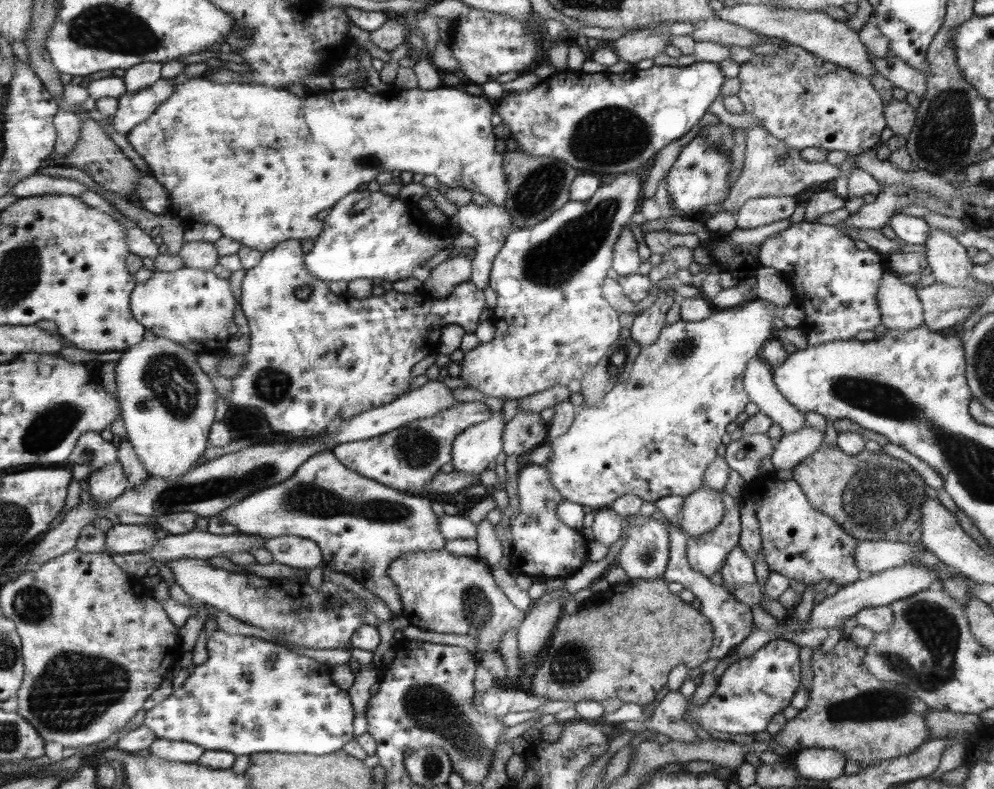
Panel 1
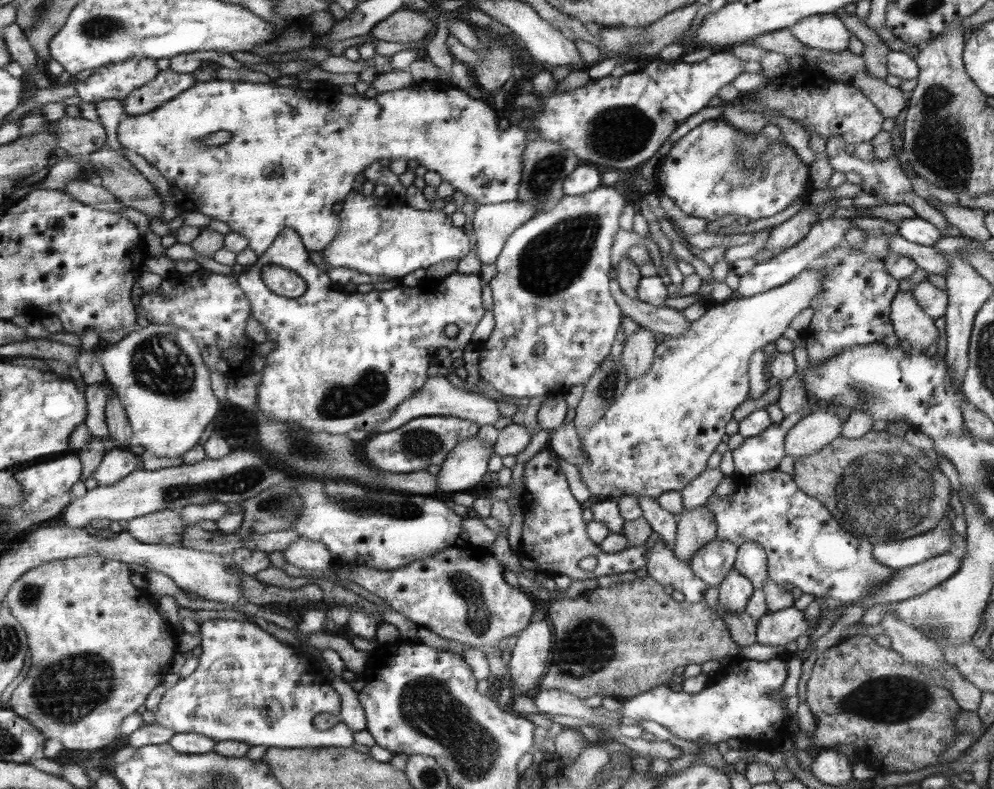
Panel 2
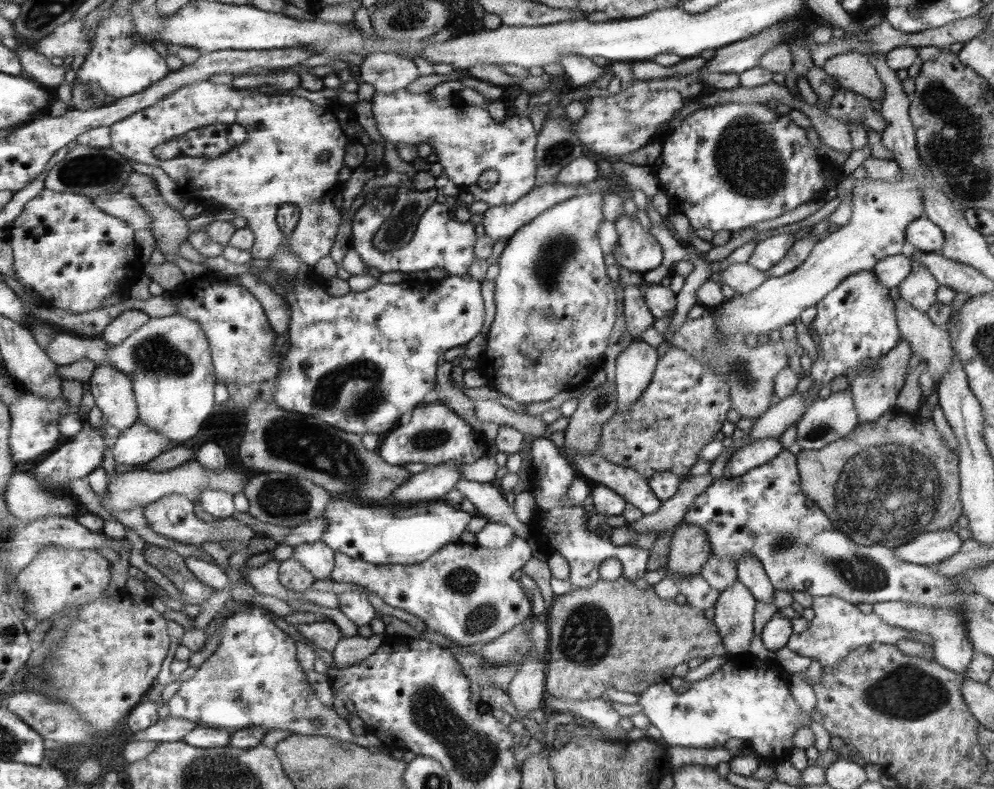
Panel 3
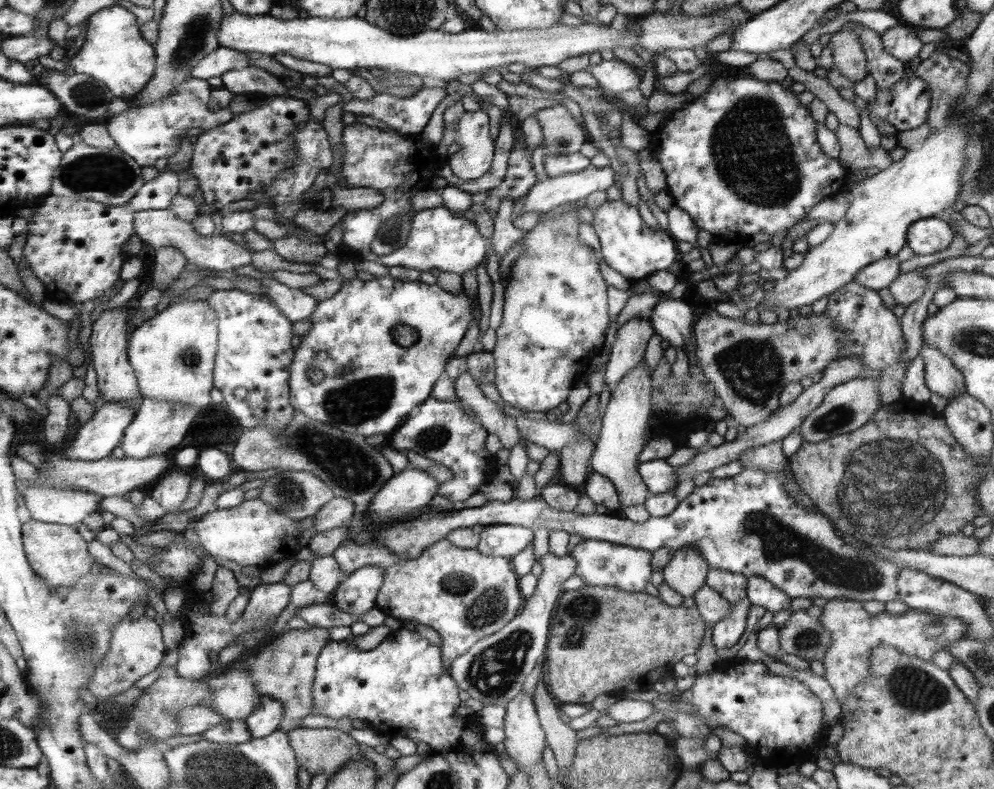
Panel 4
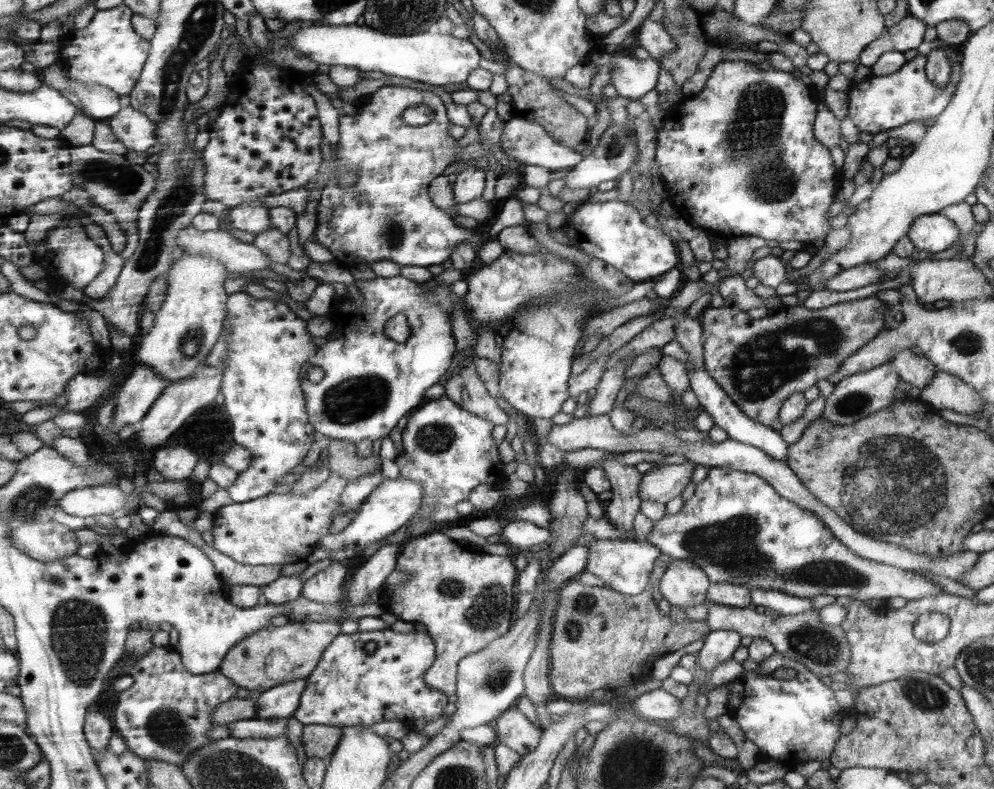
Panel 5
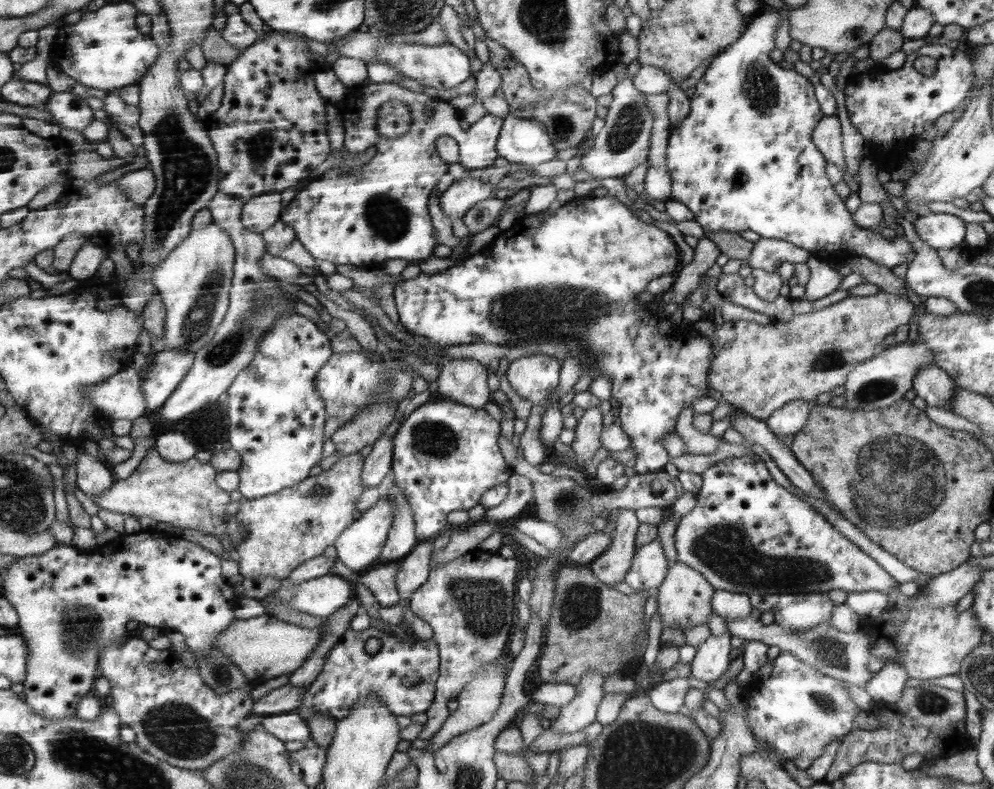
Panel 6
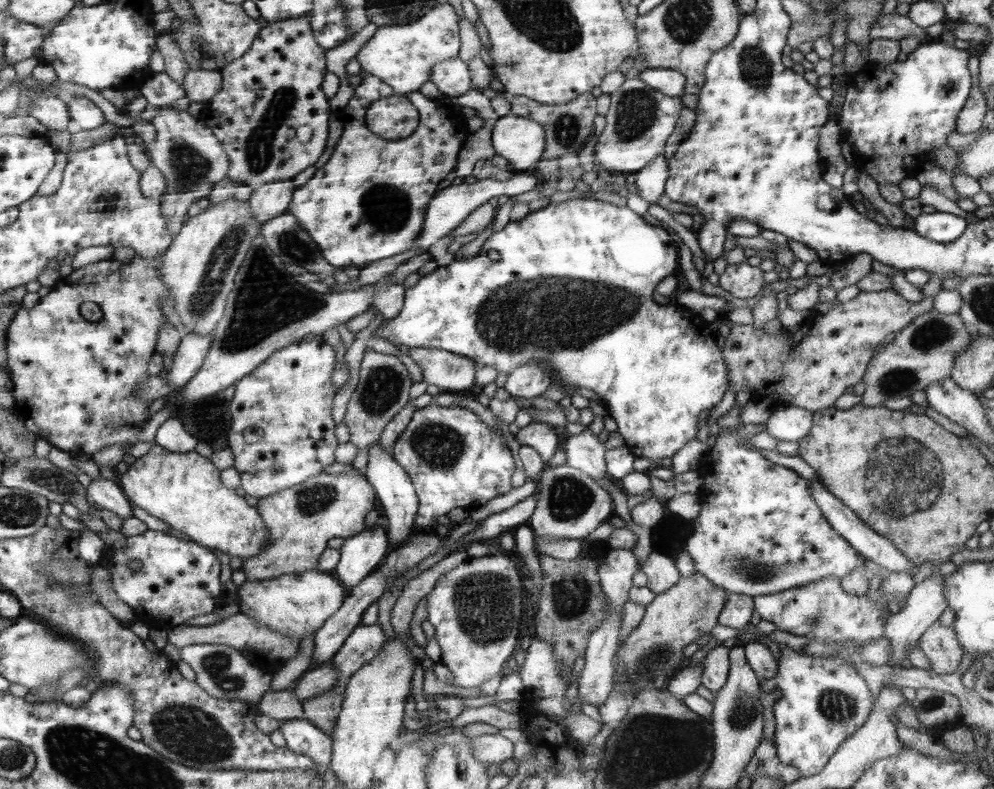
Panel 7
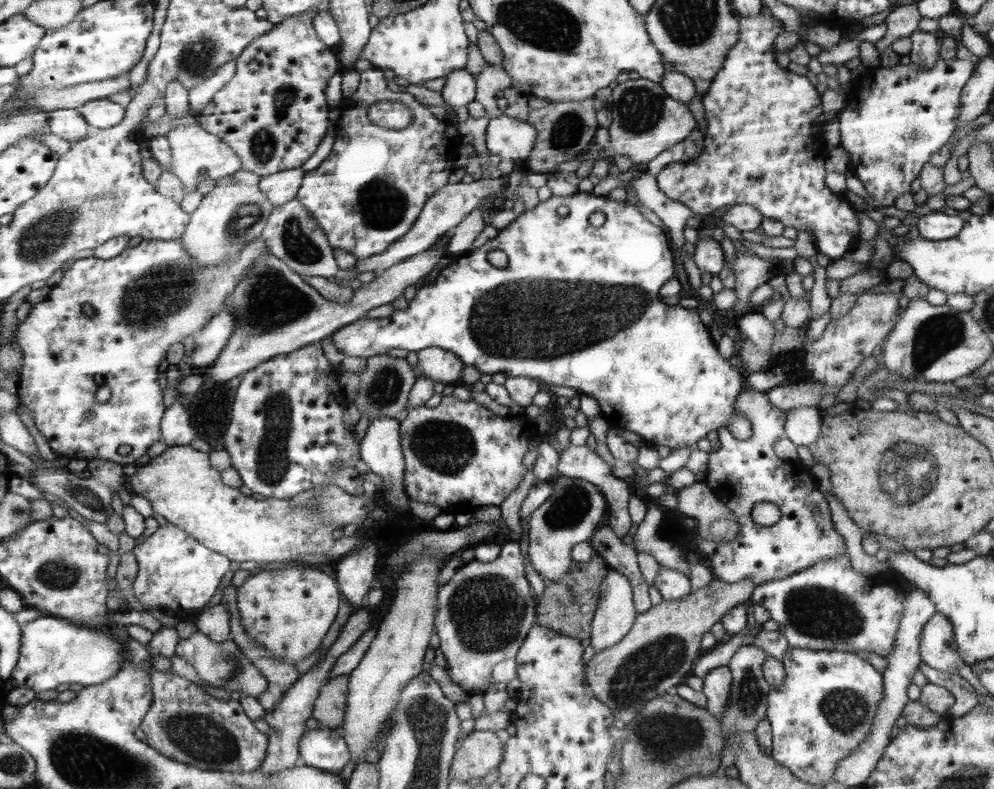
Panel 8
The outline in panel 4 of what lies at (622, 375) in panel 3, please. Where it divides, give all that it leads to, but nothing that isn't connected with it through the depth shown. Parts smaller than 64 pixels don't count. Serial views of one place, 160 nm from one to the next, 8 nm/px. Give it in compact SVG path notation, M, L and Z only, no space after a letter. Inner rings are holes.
M645 358L642 359L642 361L640 361L640 363L638 363L638 367L634 367L634 369L630 370L630 373L626 373L624 376L621 377L621 381L616 385L616 388L612 391L611 393L611 397L610 397L610 400L608 401L608 404L606 405L606 408L605 410L603 411L603 417L601 418L601 429L600 429L600 432L599 432L599 437L597 438L596 442L595 442L595 447L594 447L594 452L592 453L592 456L590 457L590 471L591 472L597 472L598 474L601 474L602 476L605 476L606 478L608 478L608 480L611 480L613 481L613 484L616 485L616 489L617 489L617 492L619 493L620 495L620 501L621 501L621 508L618 508L618 512L622 509L622 508L626 508L627 506L634 506L635 504L643 504L645 502L645 500L653 494L652 491L649 490L649 488L646 486L646 483L644 482L644 479L640 476L640 473L638 472L638 469L637 469L637 463L639 462L639 454L642 452L642 449L643 449L643 444L644 444L644 441L645 441L645 438L647 437L647 429L648 429L648 426L649 426L649 423L650 423L650 418L651 418L651 394L652 394L652 391L651 391L651 388L652 388L652 377L651 377L651 374L647 365L646 365L646 360Z

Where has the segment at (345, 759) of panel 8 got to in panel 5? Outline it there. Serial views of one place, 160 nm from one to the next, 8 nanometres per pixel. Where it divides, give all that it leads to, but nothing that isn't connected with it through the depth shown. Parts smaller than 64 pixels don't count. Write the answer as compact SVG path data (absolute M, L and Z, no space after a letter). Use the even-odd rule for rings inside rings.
M258 718L237 720L227 724L232 737L236 738L271 738L287 734L289 719L275 721Z

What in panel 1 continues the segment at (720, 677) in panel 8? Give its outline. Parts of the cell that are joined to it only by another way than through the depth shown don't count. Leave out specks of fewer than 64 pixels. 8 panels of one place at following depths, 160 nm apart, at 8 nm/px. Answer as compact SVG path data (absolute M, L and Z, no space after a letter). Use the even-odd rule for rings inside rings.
M738 544L729 551L720 574L724 579L723 582L726 583L724 588L728 593L732 593L734 587L757 583L756 567L753 565L752 558L748 557Z

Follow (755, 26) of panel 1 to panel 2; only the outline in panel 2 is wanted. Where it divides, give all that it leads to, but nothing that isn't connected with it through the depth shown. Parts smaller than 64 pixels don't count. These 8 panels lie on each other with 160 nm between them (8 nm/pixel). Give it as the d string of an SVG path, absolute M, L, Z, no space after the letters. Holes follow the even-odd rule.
M835 13L804 17L788 29L809 47L832 52L848 49L851 32Z

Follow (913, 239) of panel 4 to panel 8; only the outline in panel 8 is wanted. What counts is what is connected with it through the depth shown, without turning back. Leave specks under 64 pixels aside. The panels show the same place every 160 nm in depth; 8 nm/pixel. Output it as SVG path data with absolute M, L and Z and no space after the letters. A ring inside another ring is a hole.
M943 210L926 214L918 218L918 231L920 237L926 240L948 240L958 235L965 226L960 216L949 216Z

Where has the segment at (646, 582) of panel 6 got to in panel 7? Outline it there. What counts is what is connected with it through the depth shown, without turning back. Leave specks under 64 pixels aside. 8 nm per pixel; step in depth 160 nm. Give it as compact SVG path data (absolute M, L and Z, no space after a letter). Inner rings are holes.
M657 548L649 554L644 565L639 565L639 570L647 577L646 587L656 595L669 591L681 580L675 560Z

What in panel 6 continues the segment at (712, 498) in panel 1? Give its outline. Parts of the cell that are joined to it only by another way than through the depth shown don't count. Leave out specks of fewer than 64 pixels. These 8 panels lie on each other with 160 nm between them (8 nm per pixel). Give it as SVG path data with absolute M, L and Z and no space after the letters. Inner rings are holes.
M682 562L670 564L665 583L655 591L658 598L658 614L662 619L663 629L676 625L680 631L686 631L688 628L707 624L713 613L712 601L715 594L716 590L708 578L697 572L696 569L692 569Z

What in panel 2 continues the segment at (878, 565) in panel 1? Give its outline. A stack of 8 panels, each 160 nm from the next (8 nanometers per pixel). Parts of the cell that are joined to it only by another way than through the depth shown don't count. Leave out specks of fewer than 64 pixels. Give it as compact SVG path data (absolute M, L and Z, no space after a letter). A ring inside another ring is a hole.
M944 516L936 528L918 536L873 544L874 561L900 570L948 553L953 547L953 538L949 535L951 525L952 521Z

